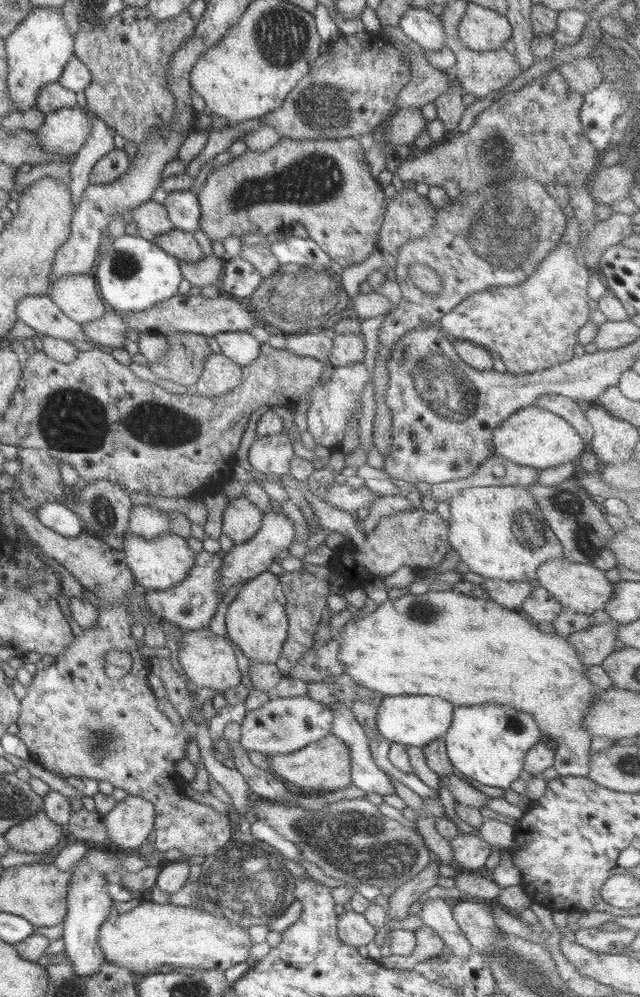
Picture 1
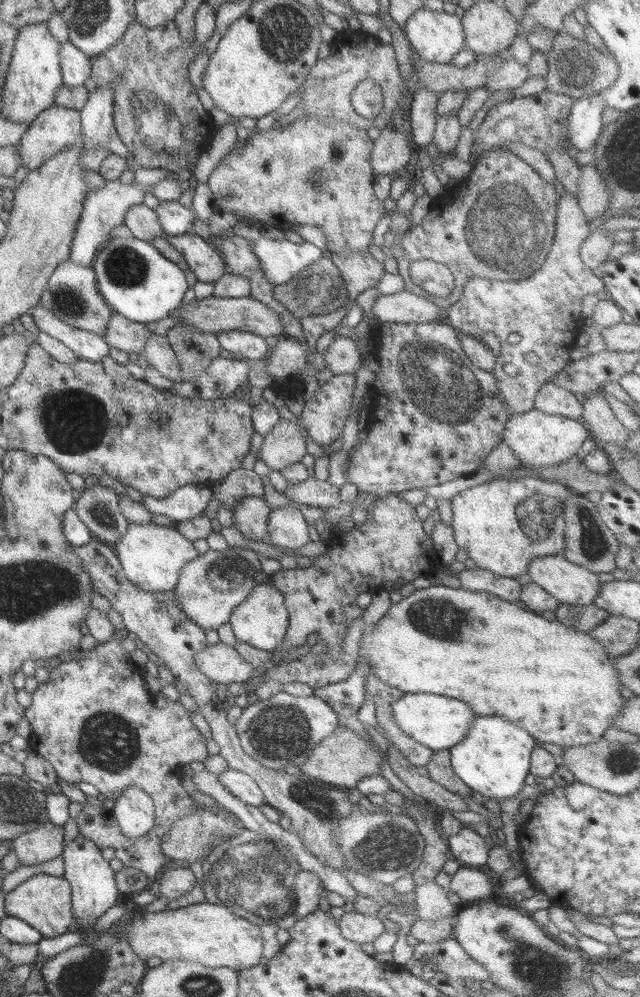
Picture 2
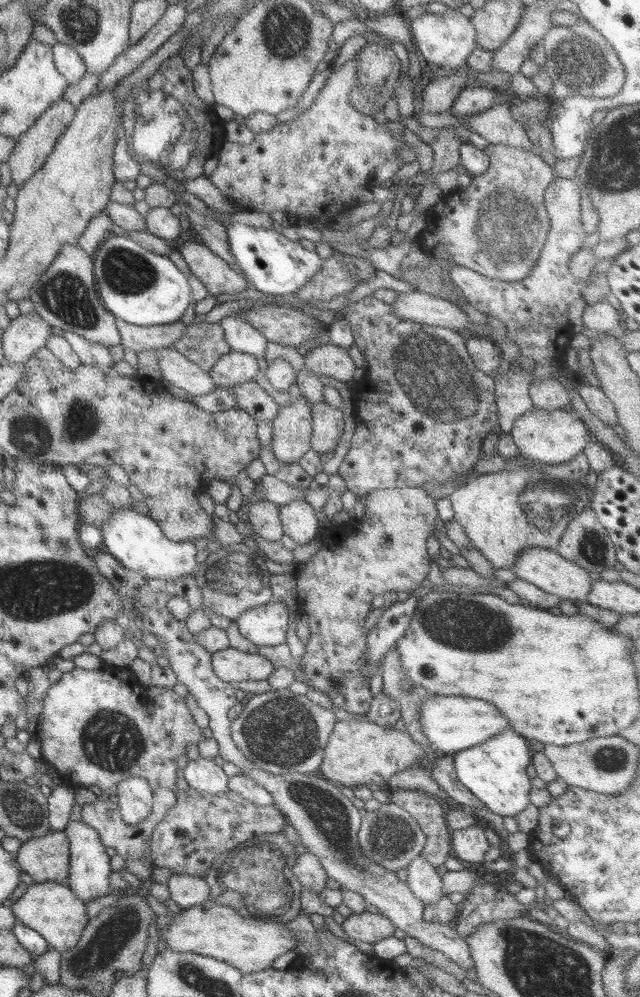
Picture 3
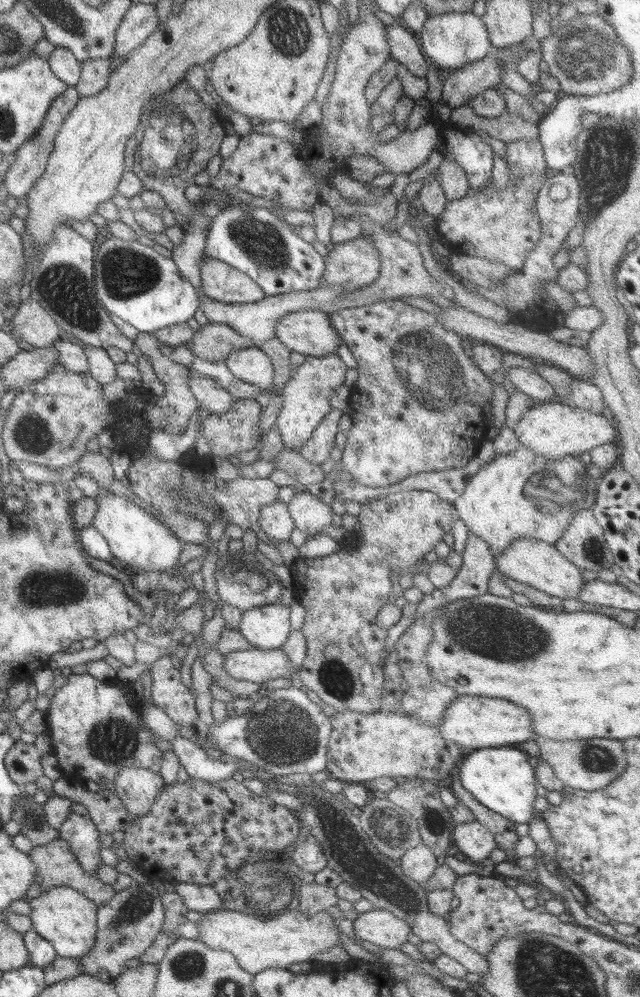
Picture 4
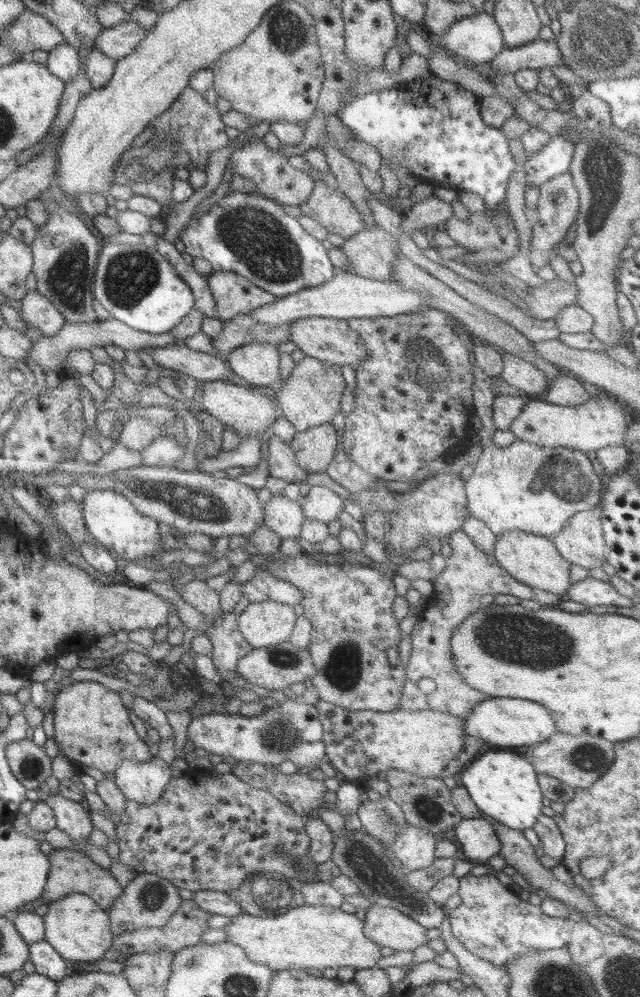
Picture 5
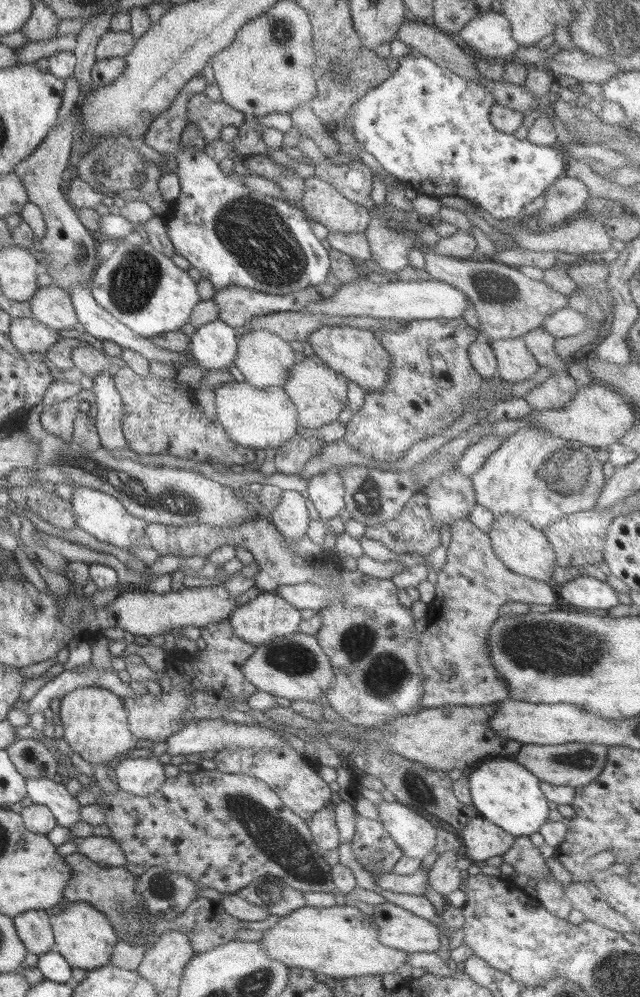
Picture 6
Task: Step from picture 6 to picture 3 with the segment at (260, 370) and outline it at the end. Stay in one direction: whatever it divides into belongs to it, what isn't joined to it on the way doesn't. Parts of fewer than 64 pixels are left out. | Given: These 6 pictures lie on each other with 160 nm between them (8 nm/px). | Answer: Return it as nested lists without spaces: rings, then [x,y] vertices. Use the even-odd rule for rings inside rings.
[[[230,351],[222,355],[209,370],[216,388],[254,381],[260,372],[258,358],[251,354]]]

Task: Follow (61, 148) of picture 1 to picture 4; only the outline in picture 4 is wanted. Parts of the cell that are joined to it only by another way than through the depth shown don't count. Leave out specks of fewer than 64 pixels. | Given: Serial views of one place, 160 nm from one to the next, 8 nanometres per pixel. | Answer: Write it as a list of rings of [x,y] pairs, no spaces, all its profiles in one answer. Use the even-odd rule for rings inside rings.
[[[69,87],[52,102],[52,106],[50,106],[50,110],[48,110],[44,120],[41,122],[38,132],[26,142],[23,142],[23,145],[20,146],[18,150],[15,150],[12,163],[3,179],[9,196],[14,196],[14,198],[23,200],[26,193],[41,177],[41,174],[45,171],[48,157],[54,148],[56,133],[60,130],[68,113],[72,112],[79,101],[80,95],[78,95],[78,89],[76,89],[76,87]]]

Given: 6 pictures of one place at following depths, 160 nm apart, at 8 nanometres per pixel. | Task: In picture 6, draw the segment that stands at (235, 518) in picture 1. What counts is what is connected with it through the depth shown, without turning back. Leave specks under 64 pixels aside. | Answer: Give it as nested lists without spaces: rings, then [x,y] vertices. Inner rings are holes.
[[[283,490],[278,506],[271,511],[272,523],[285,538],[302,538],[312,520],[306,507],[306,495]]]

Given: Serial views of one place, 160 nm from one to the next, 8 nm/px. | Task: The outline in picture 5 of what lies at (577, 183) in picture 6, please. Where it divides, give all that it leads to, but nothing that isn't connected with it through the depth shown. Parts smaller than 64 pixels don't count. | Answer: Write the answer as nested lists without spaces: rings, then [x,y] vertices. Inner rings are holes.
[[[570,172],[552,177],[539,186],[540,196],[537,205],[538,221],[533,223],[531,245],[531,266],[534,271],[547,265],[550,252],[566,239],[568,230],[574,226],[579,211],[579,190]]]

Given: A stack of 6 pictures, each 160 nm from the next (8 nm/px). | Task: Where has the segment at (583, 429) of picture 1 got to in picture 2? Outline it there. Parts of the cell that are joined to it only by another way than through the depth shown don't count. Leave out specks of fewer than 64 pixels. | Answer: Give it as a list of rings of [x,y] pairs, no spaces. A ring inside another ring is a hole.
[[[551,381],[544,383],[536,393],[534,409],[572,420],[581,420],[583,416],[583,404],[576,396]]]

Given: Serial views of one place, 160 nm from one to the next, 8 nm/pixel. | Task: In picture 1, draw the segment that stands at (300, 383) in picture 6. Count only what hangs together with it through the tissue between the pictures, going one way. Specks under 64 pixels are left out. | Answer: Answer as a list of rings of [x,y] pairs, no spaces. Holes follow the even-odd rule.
[[[336,333],[329,360],[333,367],[351,365],[365,357],[365,350],[366,341],[362,333]],[[282,432],[256,437],[248,452],[248,462],[254,471],[264,473],[268,479],[289,474],[290,464],[295,457],[292,441]]]

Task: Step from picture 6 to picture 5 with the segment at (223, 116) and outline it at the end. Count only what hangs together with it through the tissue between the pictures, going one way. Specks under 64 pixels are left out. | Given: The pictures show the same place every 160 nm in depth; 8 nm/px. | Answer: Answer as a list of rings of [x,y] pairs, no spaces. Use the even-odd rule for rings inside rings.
[[[190,86],[176,98],[171,108],[159,117],[153,118],[149,122],[150,125],[155,128],[151,139],[148,139],[142,147],[130,146],[126,152],[128,156],[134,156],[134,174],[141,174],[141,176],[150,174],[150,180],[128,179],[126,186],[129,186],[135,195],[153,198],[168,207],[174,204],[172,198],[174,170],[178,166],[186,169],[205,169],[210,153],[228,146],[231,139],[224,131],[226,125],[221,121],[220,111],[215,106],[211,107],[204,95]]]

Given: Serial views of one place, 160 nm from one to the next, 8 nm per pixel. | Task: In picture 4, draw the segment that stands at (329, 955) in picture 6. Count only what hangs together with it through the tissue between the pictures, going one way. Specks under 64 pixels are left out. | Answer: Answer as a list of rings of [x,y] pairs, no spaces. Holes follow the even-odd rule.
[[[278,908],[270,920],[258,920],[248,912],[214,910],[206,912],[197,923],[200,935],[196,941],[212,950],[228,952],[238,961],[238,965],[252,975],[266,969],[288,969],[292,964],[308,962],[315,965],[315,958],[326,954],[333,947],[341,946],[340,931],[335,925],[334,916],[326,911],[316,916],[307,916],[300,911],[290,912]]]

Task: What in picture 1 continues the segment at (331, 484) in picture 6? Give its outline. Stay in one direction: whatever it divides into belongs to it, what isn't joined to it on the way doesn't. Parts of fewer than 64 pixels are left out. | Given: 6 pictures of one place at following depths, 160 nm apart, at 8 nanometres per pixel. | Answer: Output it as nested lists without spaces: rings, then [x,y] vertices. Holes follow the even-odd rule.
[[[278,508],[264,513],[259,531],[246,542],[235,544],[231,551],[228,551],[223,557],[222,564],[220,564],[220,577],[222,579],[220,579],[220,590],[218,590],[218,593],[224,595],[233,586],[247,583],[259,576],[263,569],[266,569],[273,562],[277,554],[285,555],[289,546],[295,540],[296,529],[294,529],[294,522],[286,514],[279,512]]]

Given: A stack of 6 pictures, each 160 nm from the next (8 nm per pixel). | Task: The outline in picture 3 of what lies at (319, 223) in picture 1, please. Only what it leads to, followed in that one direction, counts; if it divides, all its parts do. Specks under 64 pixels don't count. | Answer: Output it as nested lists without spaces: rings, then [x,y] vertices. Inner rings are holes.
[[[355,56],[341,66],[330,69],[329,78],[315,102],[305,110],[301,117],[286,123],[276,123],[272,130],[255,133],[254,140],[249,145],[224,141],[216,154],[218,163],[209,179],[224,196],[228,196],[245,209],[254,211],[274,212],[281,210],[294,220],[313,218],[322,223],[330,224],[334,216],[341,216],[359,204],[357,190],[370,187],[373,170],[394,159],[403,165],[417,159],[417,152],[409,143],[400,138],[394,138],[387,127],[378,125],[373,111],[354,109],[348,103],[348,94],[356,90],[355,72],[357,60]]]

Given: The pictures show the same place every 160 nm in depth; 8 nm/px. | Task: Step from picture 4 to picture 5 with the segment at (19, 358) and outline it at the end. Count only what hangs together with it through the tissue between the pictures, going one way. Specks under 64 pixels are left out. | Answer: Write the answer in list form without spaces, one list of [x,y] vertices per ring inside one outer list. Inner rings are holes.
[[[110,316],[105,321],[96,322],[77,322],[76,324],[64,323],[64,326],[53,337],[36,337],[33,340],[30,352],[26,360],[41,373],[46,373],[48,370],[58,372],[62,362],[65,362],[67,354],[74,349],[90,350],[95,346],[114,345],[126,350],[140,350],[142,348],[164,348],[168,345],[176,344],[175,336],[171,332],[164,334],[150,334],[149,332],[140,332],[133,329],[131,326],[126,326],[116,318]]]

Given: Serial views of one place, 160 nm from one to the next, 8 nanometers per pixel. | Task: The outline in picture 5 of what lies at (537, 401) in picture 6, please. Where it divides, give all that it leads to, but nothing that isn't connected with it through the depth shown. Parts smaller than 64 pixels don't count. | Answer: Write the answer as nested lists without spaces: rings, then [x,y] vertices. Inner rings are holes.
[[[562,373],[539,398],[558,406],[578,406],[589,399],[590,393],[584,389],[582,381],[567,373]]]

